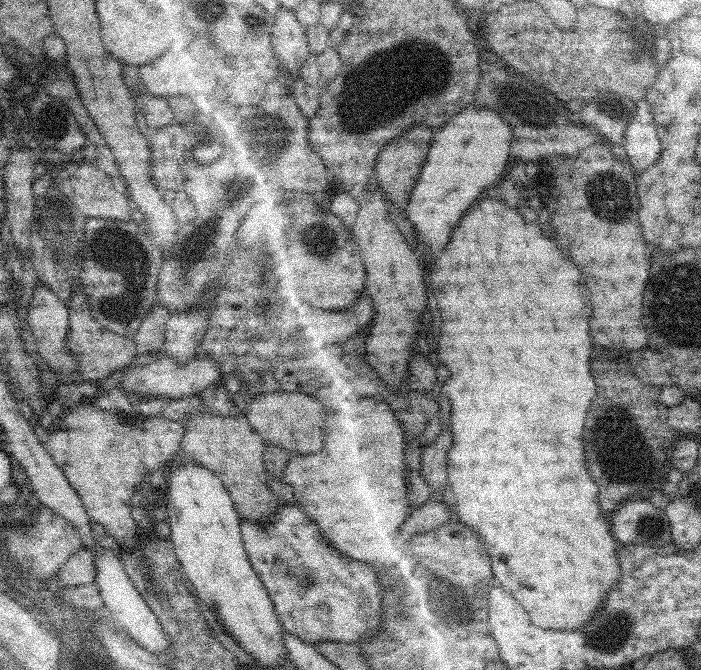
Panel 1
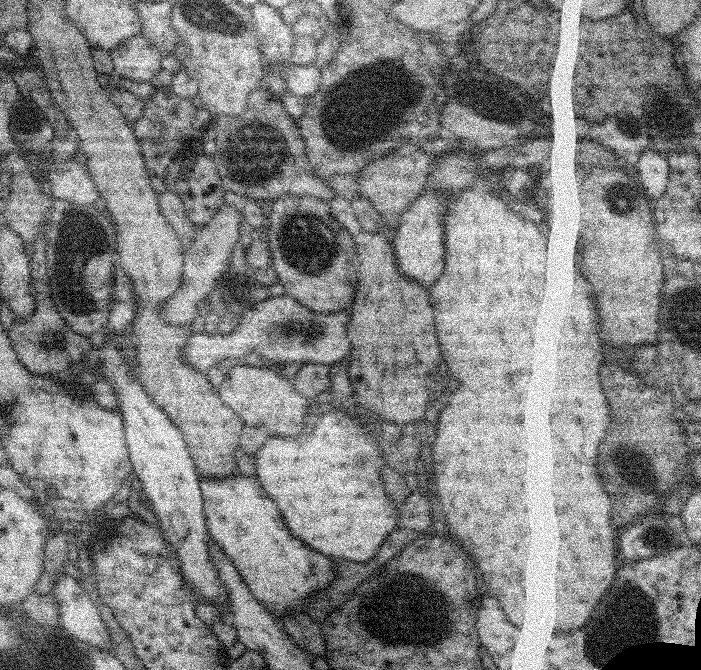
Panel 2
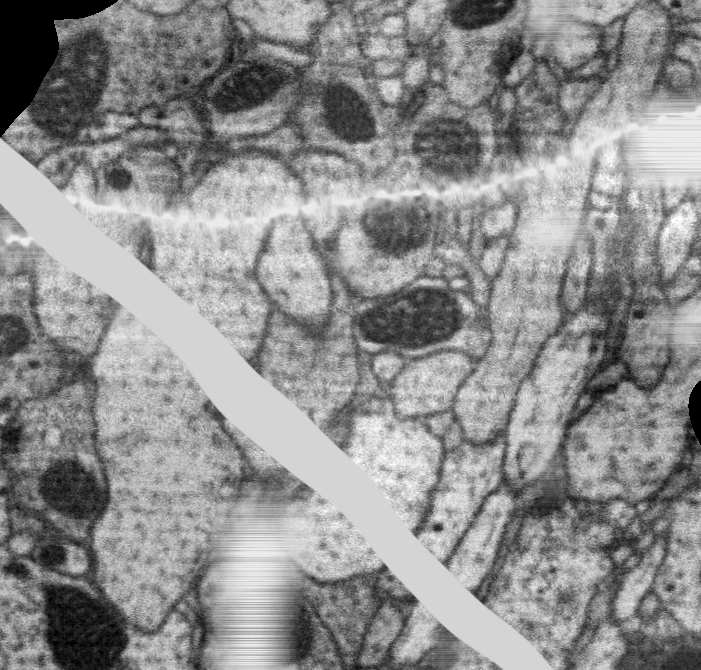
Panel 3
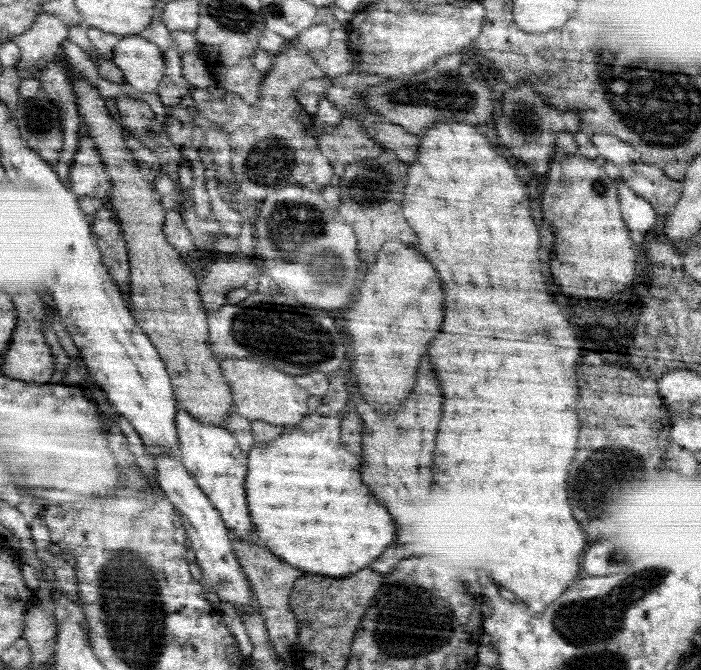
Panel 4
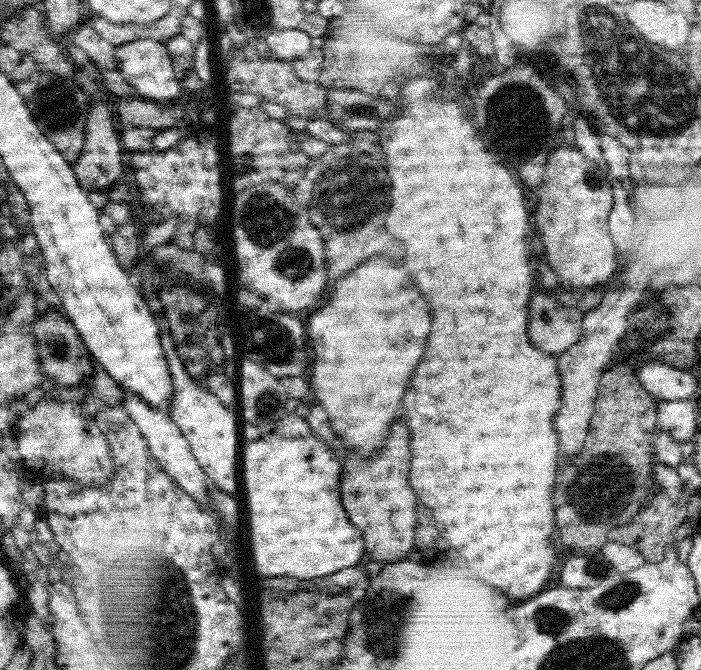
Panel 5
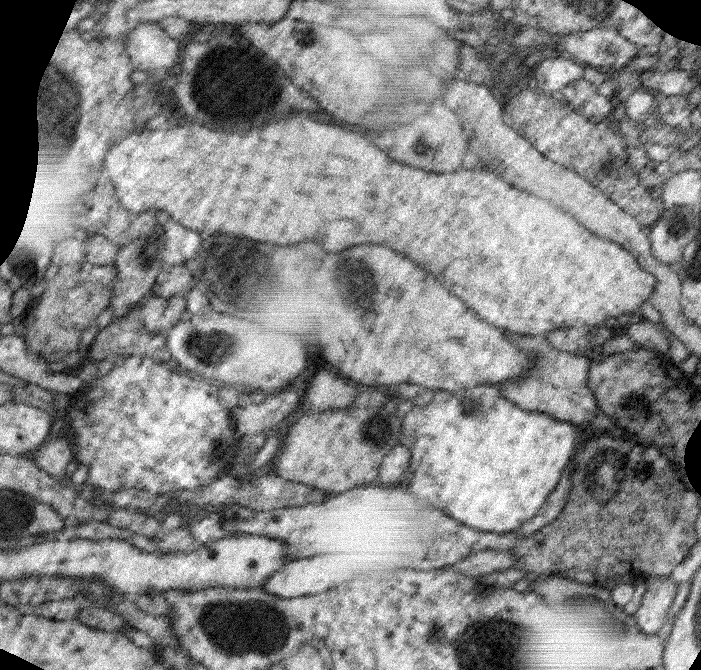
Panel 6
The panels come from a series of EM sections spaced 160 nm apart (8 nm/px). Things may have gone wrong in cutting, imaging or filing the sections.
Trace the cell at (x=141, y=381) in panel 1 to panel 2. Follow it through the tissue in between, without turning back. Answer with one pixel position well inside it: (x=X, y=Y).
(x=279, y=329)

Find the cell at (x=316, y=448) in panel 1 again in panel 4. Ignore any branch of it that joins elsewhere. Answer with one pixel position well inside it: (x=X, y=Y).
(x=262, y=394)

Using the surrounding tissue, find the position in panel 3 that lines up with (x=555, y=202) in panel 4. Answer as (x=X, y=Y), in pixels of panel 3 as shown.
(x=165, y=190)

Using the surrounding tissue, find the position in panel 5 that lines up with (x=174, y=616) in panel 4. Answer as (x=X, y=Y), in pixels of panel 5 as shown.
(x=200, y=614)

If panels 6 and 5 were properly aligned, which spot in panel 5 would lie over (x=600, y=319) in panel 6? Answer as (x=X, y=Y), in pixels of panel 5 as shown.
(x=460, y=555)

